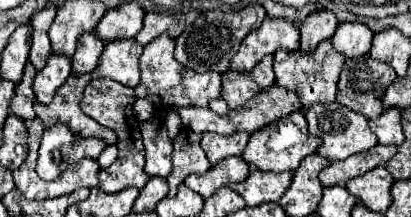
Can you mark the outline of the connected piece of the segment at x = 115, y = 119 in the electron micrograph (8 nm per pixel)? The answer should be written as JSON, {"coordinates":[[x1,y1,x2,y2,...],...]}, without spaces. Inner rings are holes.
{"coordinates":[[109,77,91,81,85,91,83,91,83,99,81,99,81,111,85,111,85,115,93,117,97,123,115,129,117,137,119,137,119,157,113,165,109,165,107,169,99,171,99,187,107,193,115,193,127,187,135,187,135,189,143,189,147,183,147,173,143,171,145,165,145,149,143,149,143,141,139,137,139,121,133,115,133,103,135,103,135,91,131,87,125,87,121,83,115,83]]}

